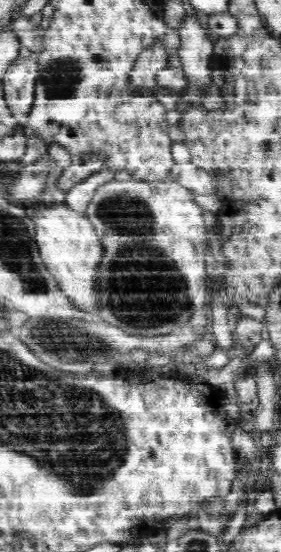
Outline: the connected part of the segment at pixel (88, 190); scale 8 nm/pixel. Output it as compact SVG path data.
M101 169L91 174L88 178L80 180L78 184L74 184L70 190L65 192L64 205L68 206L68 208L74 212L86 215L88 210L87 206L93 199L98 184L111 181L115 171L116 170L108 171L108 169Z

